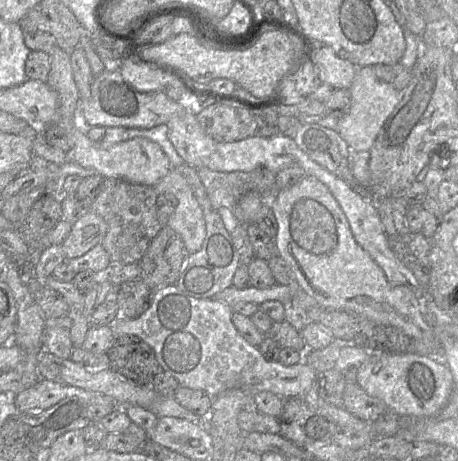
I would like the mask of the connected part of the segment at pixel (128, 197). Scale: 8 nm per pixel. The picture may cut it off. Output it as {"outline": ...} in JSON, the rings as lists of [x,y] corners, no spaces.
{"outline":[[[106,178],[90,206],[107,223],[108,230],[101,242],[112,263],[138,263],[151,240],[162,229],[157,218],[157,193],[153,186],[135,184],[122,179]]]}

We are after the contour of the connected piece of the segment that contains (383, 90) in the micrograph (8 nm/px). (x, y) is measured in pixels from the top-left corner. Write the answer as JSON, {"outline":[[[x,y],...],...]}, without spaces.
{"outline":[[[374,66],[358,68],[352,85],[350,110],[338,122],[338,133],[352,151],[368,154],[381,127],[403,98],[403,91],[379,80]]]}

